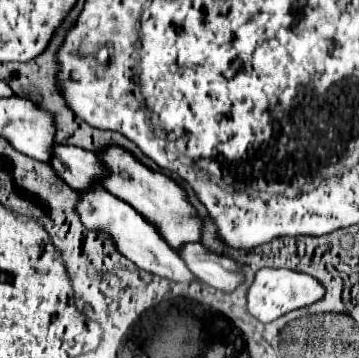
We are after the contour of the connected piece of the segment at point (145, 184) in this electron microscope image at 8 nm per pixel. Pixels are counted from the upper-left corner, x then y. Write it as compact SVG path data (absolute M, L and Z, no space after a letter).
M109 147L109 151L97 151L95 155L97 155L97 159L101 159L105 163L105 167L109 167L109 179L105 179L105 183L101 183L101 185L115 197L133 205L151 223L155 223L157 229L161 231L161 235L169 241L169 245L175 251L181 247L181 243L199 241L201 223L199 223L193 207L185 201L185 191L171 177L167 177L159 171L151 171L139 159L133 159L133 155L129 155L129 151L121 151L121 147Z

